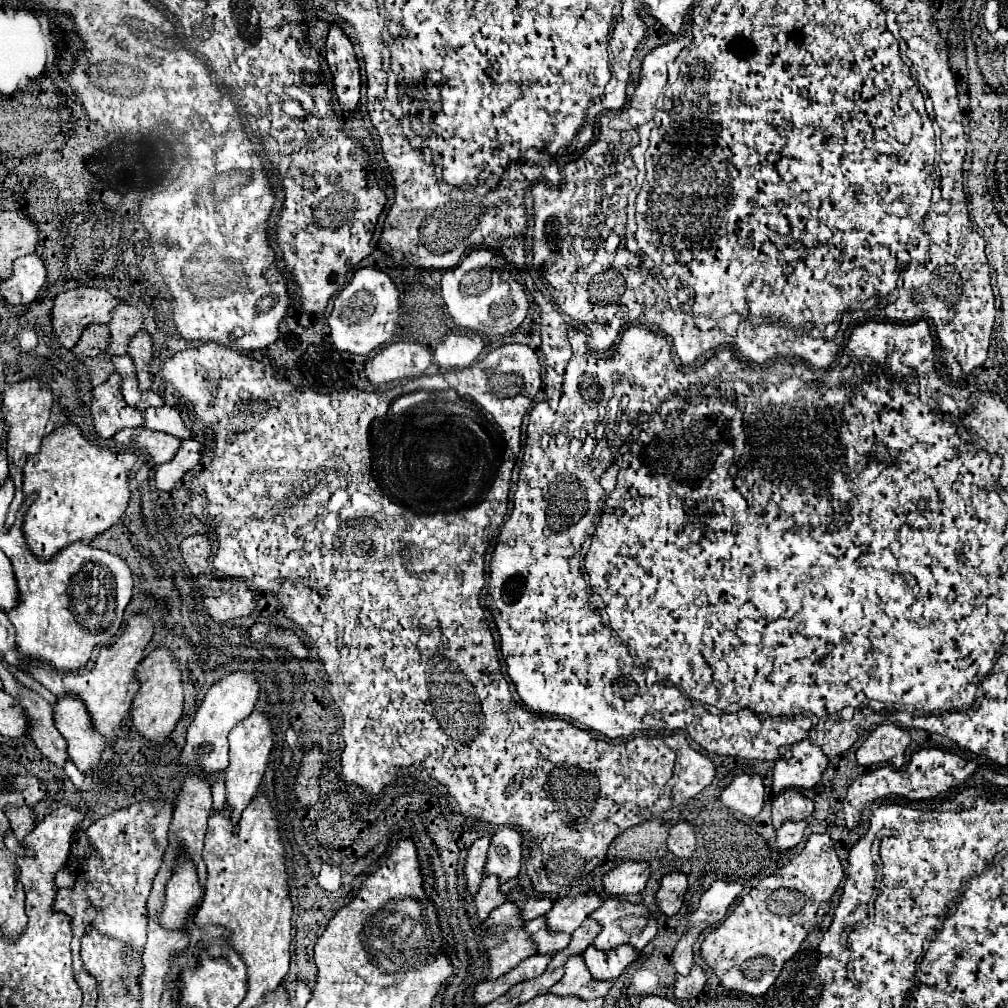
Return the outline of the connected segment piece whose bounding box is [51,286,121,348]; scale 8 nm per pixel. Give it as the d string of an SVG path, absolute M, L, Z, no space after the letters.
M75 288L75 290L67 290L61 292L55 298L53 304L53 330L59 336L59 342L65 348L73 348L77 344L77 338L81 338L81 332L89 326L89 324L107 324L111 320L111 310L115 306L119 306L121 300L113 298L107 290L103 288Z

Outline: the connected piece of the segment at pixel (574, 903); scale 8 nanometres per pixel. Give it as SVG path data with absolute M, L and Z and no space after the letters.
M579 894L579 896L573 896L573 898L561 898L545 914L547 920L549 920L547 924L555 932L569 932L571 934L601 904L603 904L603 898L599 894Z

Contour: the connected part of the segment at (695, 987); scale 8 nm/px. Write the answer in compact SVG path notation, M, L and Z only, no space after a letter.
M693 966L689 976L677 976L677 982L675 982L675 998L677 1000L687 1000L687 998L697 996L703 990L705 982L707 982L705 970L701 966Z

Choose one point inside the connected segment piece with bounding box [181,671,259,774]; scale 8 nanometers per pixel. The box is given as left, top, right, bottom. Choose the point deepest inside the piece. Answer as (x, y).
(230, 699)

